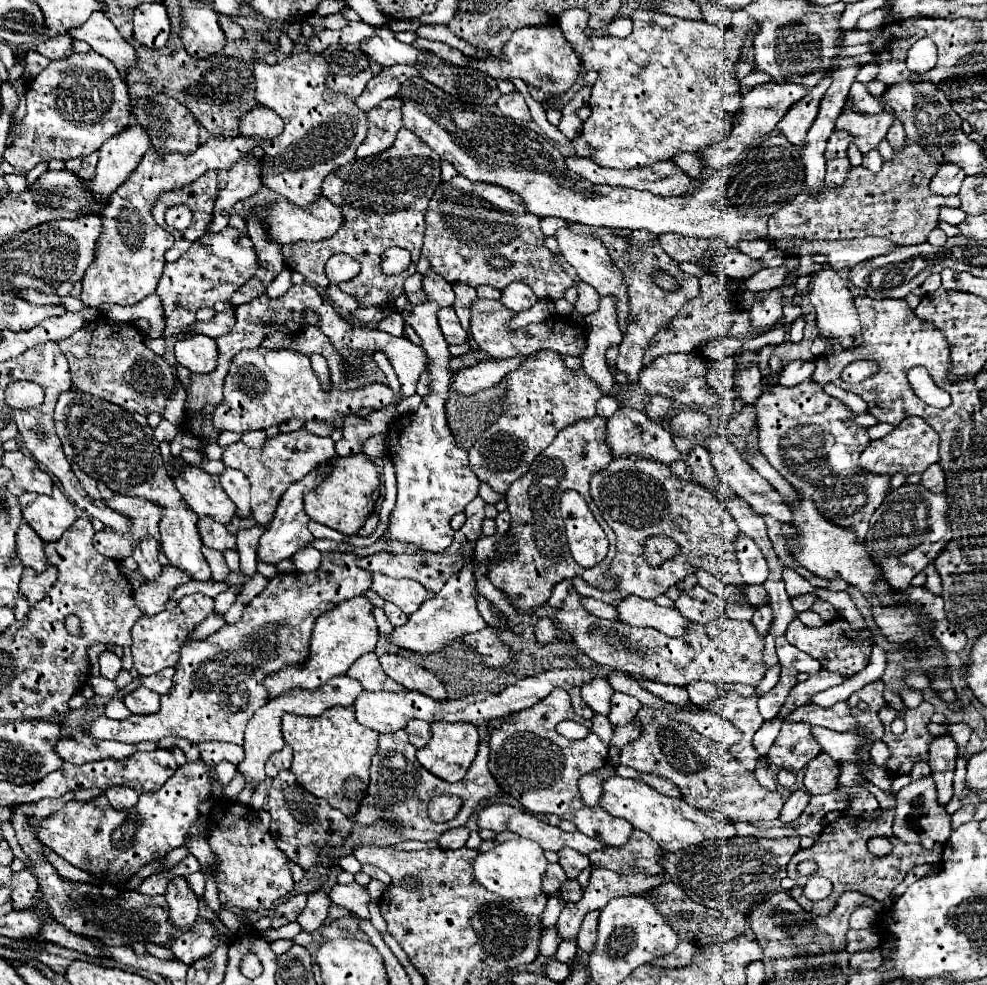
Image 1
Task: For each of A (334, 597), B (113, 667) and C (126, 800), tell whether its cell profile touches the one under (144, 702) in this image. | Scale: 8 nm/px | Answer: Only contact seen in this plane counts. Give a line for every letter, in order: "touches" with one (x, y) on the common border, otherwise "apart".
A: touches (150, 714)
B: apart
C: apart

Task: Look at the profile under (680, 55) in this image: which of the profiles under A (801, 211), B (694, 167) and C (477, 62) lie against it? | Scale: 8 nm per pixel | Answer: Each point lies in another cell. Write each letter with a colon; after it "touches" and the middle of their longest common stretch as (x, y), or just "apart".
A: apart
B: touches (685, 151)
C: touches (572, 45)

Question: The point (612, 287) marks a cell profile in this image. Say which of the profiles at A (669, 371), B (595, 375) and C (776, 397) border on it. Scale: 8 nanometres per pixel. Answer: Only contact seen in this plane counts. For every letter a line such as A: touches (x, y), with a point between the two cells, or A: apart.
A: apart
B: touches (617, 309)
C: apart

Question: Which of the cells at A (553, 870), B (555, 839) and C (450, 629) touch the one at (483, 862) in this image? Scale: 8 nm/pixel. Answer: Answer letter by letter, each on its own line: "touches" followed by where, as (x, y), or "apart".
A: touches (542, 879)
B: touches (533, 841)
C: apart

